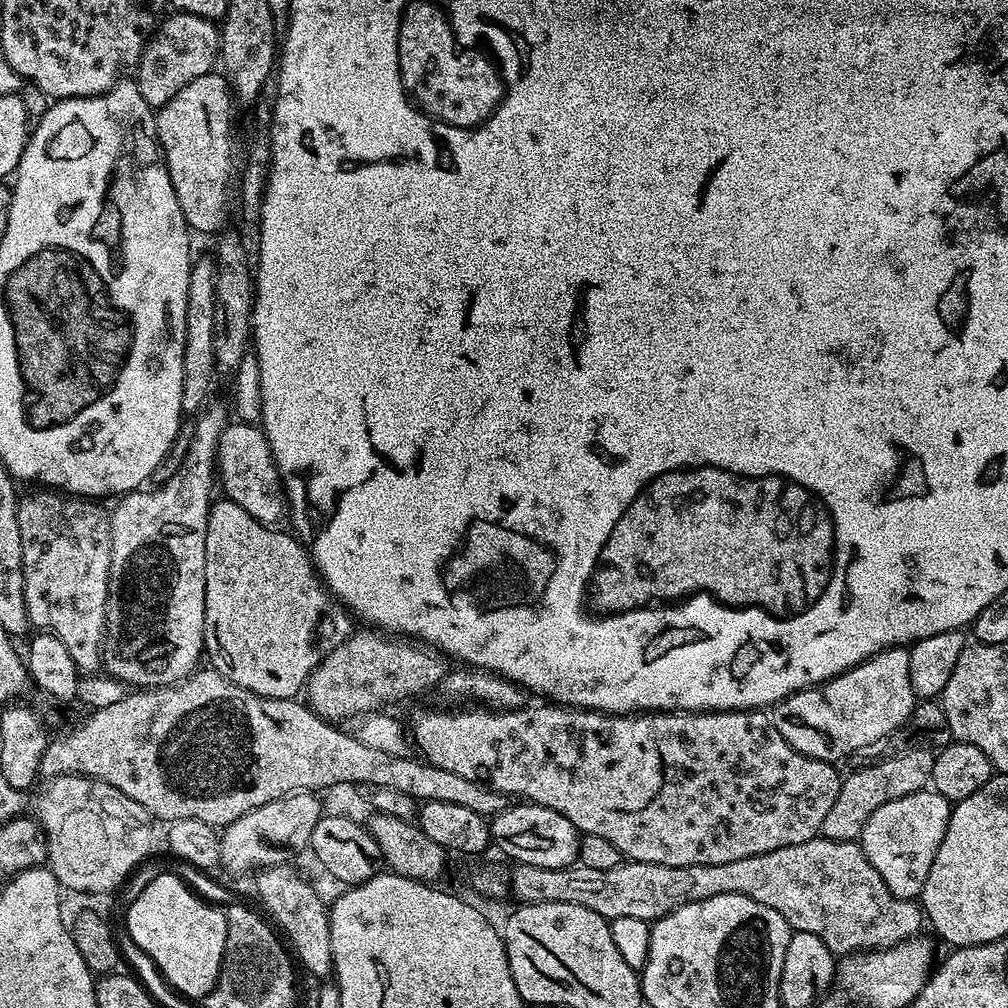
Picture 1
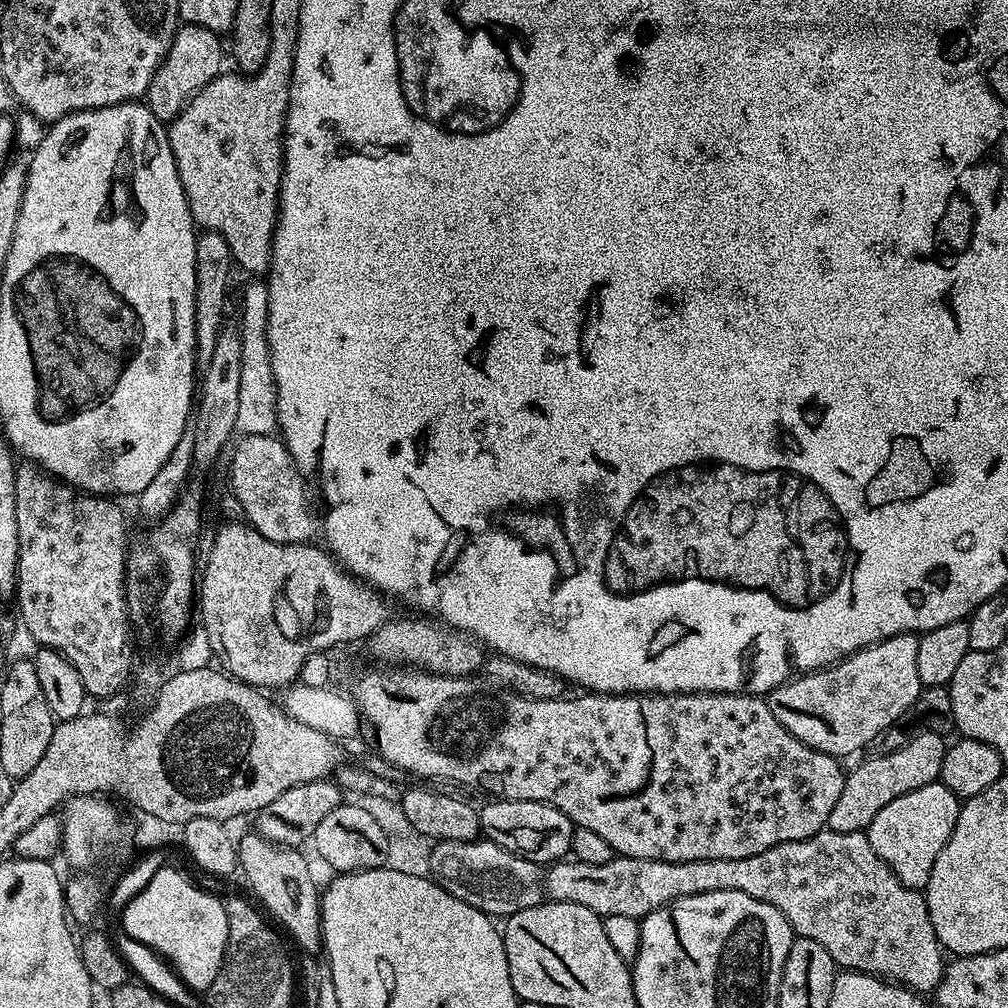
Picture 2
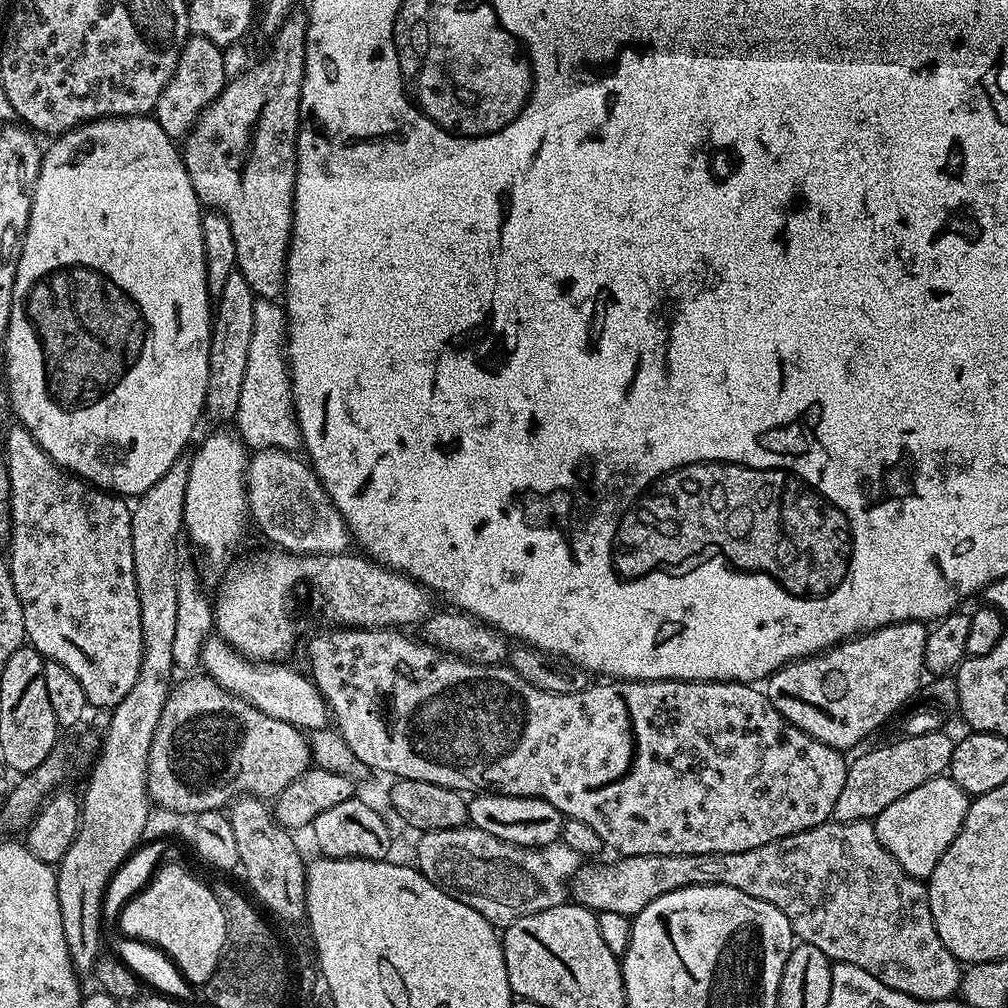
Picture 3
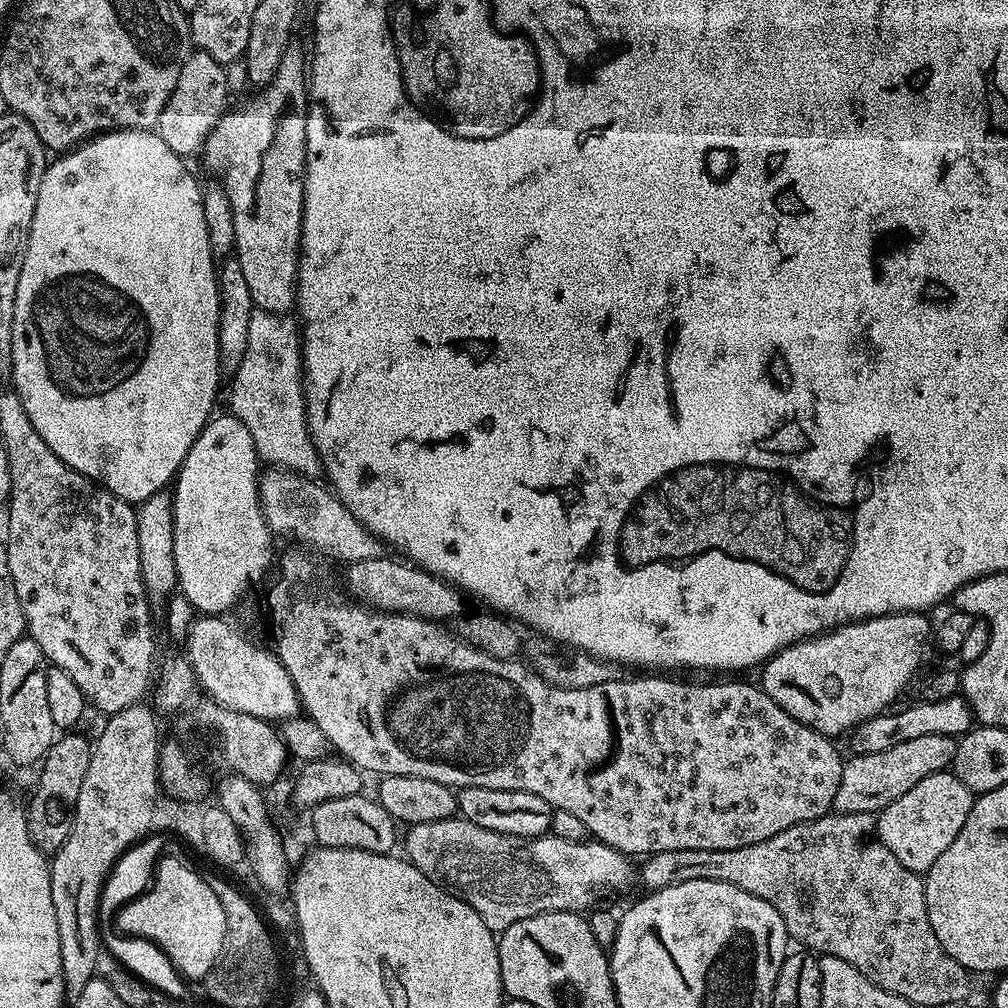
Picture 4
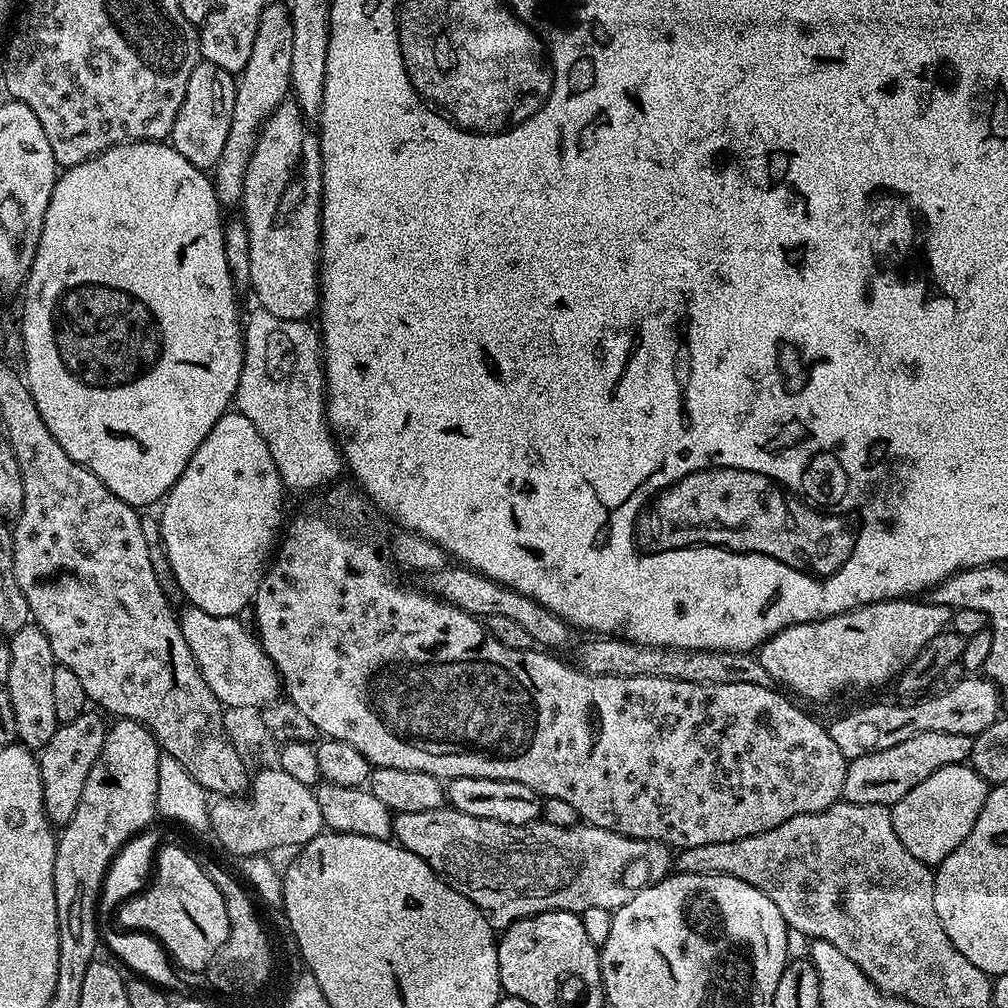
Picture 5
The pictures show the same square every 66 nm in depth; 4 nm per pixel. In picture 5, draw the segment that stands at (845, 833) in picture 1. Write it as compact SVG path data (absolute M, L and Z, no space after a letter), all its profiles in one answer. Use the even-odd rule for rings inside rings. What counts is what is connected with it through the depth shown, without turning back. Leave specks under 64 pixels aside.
M923 732L890 746L890 750L868 752L862 758L848 761L843 799L849 804L897 804L918 782L926 782L930 774L942 770L942 766L965 763L972 755L973 737L966 734L946 734L945 732Z

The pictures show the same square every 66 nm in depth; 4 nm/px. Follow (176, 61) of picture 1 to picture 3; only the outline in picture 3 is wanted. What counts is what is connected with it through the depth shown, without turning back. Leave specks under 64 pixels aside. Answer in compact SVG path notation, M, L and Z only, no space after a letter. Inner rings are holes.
M195 34L189 35L184 43L182 54L178 58L178 66L166 82L162 94L158 94L158 102L154 109L154 118L162 130L173 138L183 138L196 125L196 119L201 112L219 98L226 83L224 76L225 53L210 38L202 38Z

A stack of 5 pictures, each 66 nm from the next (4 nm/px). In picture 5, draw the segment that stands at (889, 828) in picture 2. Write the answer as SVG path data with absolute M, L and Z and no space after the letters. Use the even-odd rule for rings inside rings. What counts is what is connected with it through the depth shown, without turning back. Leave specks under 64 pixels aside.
M967 763L942 766L926 782L918 782L906 798L891 805L892 825L906 850L918 862L939 866L970 834L982 806L986 802L990 785Z

